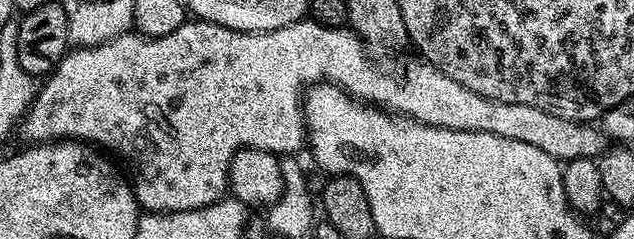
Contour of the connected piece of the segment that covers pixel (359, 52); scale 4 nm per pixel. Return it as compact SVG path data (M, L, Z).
M188 19L184 21L181 27L177 27L177 31L173 31L169 35L161 35L160 37L145 37L142 33L138 31L132 31L130 33L122 33L117 39L113 39L112 41L106 41L105 43L101 43L100 45L84 45L82 47L72 48L67 54L64 55L59 60L59 66L38 86L37 92L35 94L35 99L32 101L31 106L27 108L27 112L23 114L22 121L19 122L17 126L17 133L20 133L21 136L27 140L27 143L50 143L56 139L70 139L72 141L82 141L90 143L92 146L98 147L100 150L106 151L108 154L116 153L117 156L120 157L121 160L127 164L126 172L129 174L129 184L132 189L135 191L135 199L139 203L140 210L146 211L148 213L180 213L181 211L189 211L190 209L200 209L201 207L205 207L206 205L211 205L215 201L222 201L225 194L228 192L229 186L227 183L227 176L229 175L229 167L231 166L231 160L233 159L233 155L239 149L256 149L257 151L269 151L270 153L274 153L276 155L295 155L300 151L299 148L304 148L305 142L307 141L307 123L303 115L303 98L305 96L305 90L313 85L318 85L320 83L326 83L328 85L338 85L340 89L345 90L347 93L350 93L352 97L358 97L359 100L368 102L380 109L386 109L393 113L402 113L405 117L412 117L413 119L417 119L421 123L429 123L433 127L445 127L449 131L481 131L482 133L488 133L489 135L501 135L501 139L517 139L517 143L529 143L529 147L537 147L540 151L545 151L545 155L549 155L553 160L566 163L568 161L576 161L577 159L581 159L582 157L589 157L592 159L598 158L600 154L604 152L608 148L609 141L608 138L604 137L602 132L594 124L588 123L586 121L577 121L570 117L562 117L561 115L557 115L556 113L551 113L548 109L539 109L535 105L526 105L525 103L501 103L497 99L489 99L485 95L477 95L477 91L469 91L469 87L461 87L461 83L457 83L457 79L449 79L449 75L445 75L438 69L437 67L433 67L429 62L424 61L422 59L414 59L415 61L411 61L407 66L403 65L375 65L376 58L372 56L369 52L366 45L364 45L363 40L355 34L355 30L350 27L344 27L342 29L338 29L337 27L325 27L321 23L317 23L316 21L310 19L304 19L301 21L291 21L285 27L281 27L280 29L264 29L262 31L256 31L253 33L242 33L241 31L237 31L236 29L230 29L229 27L221 27L217 23L209 23L208 21L201 21L198 19Z

